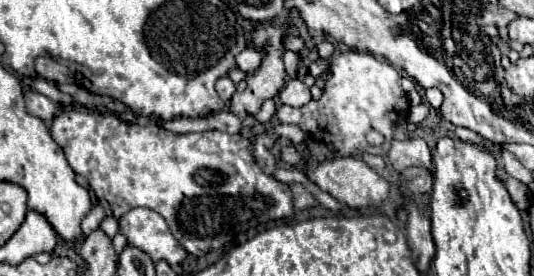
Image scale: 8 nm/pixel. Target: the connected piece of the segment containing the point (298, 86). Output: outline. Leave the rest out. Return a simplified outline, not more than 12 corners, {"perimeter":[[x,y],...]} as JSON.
{"perimeter":[[294,77],[280,91],[282,103],[304,107],[312,101],[304,81]]}

